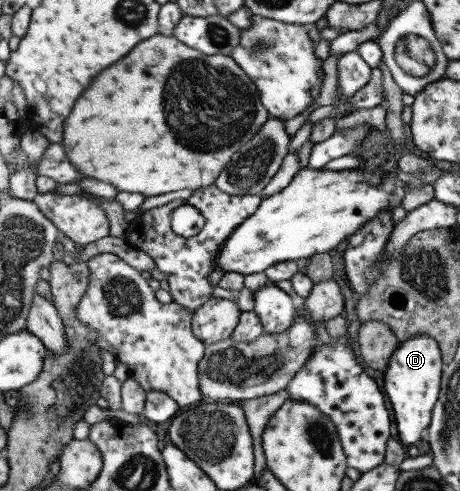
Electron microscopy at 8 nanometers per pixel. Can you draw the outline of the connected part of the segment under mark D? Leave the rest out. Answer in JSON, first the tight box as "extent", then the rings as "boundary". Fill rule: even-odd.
{"extent":[383,336,443,445],"boundary":[[[413,336],[409,340],[398,342],[393,350],[388,366],[383,371],[383,391],[393,409],[393,418],[397,422],[397,436],[402,445],[415,444],[423,440],[430,422],[431,409],[438,397],[443,361],[437,342],[429,336]]]}

